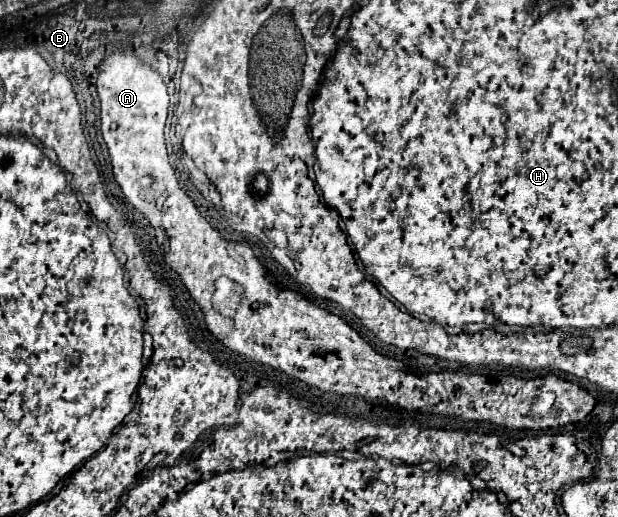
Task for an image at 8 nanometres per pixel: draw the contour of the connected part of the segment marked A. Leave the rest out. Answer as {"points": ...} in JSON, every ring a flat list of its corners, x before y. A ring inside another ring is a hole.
{"points":[[114,51,104,57,98,79,96,79,96,87,98,87,98,97,102,103,102,135,110,151,112,169,114,169,114,177,118,185,122,187,130,205,138,209,150,221,152,229,156,231,156,241,166,263,170,265,170,269,178,273,190,297,200,305,208,331,232,353,246,357,254,363,284,371,286,375,292,375,320,391,362,397,372,405,400,407,408,411,434,411,442,415,454,415,460,419,502,425,508,429,552,429,552,427,576,423,592,411,594,397,586,393,584,389,580,389,578,385,558,379,556,375,542,377,542,379,500,377,496,379,496,385,494,385,491,381,493,378,489,379,488,376,482,374,468,374,462,371,439,373,410,371,404,369,396,359,376,353,344,319,308,303,300,293,280,288,272,283,272,277,258,263,258,259,254,257,248,245,226,241,204,217,200,217,194,201,180,189,180,183,168,161,168,151,166,151,166,141,164,141,168,91,156,71,140,63,140,59,128,51],[542,391,552,391,556,395,556,403,554,403,552,413,534,421,530,419,530,403]]}

